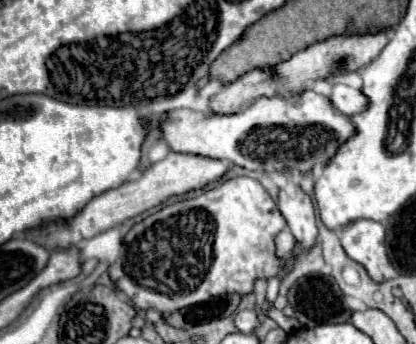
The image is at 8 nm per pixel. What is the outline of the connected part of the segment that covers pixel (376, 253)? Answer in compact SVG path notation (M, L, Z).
M356 220L340 232L340 242L346 254L360 262L376 282L384 280L382 266L388 262L384 236L384 226L372 220Z

